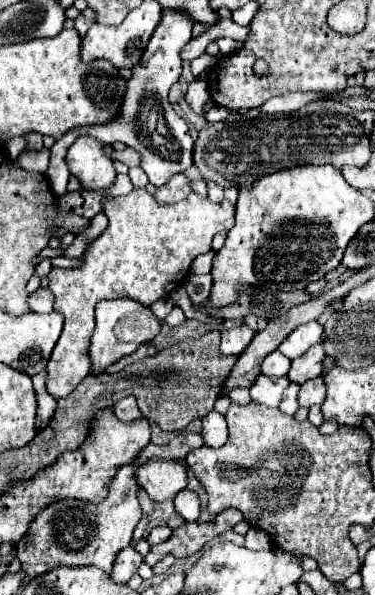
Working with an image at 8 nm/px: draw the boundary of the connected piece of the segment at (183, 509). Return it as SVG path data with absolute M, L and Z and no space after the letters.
M180 491L174 497L174 507L176 507L176 513L184 521L196 521L200 515L200 503L198 503L198 495L194 491Z

